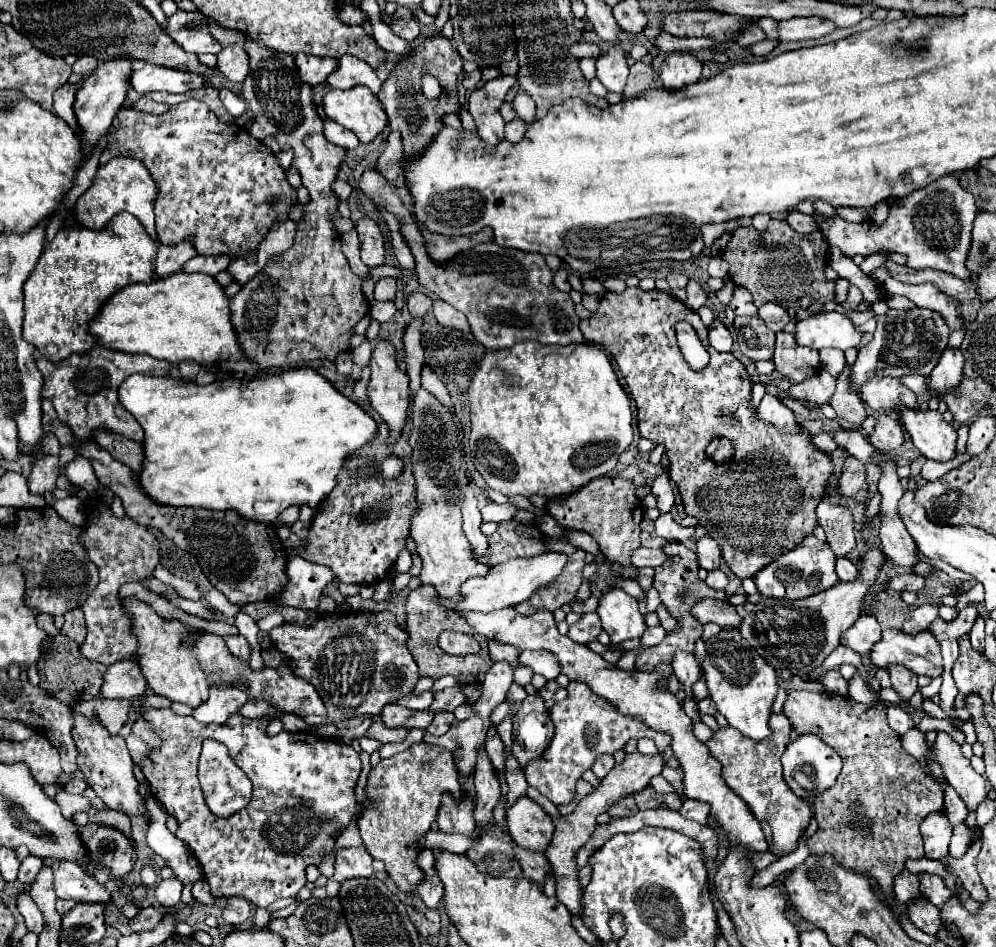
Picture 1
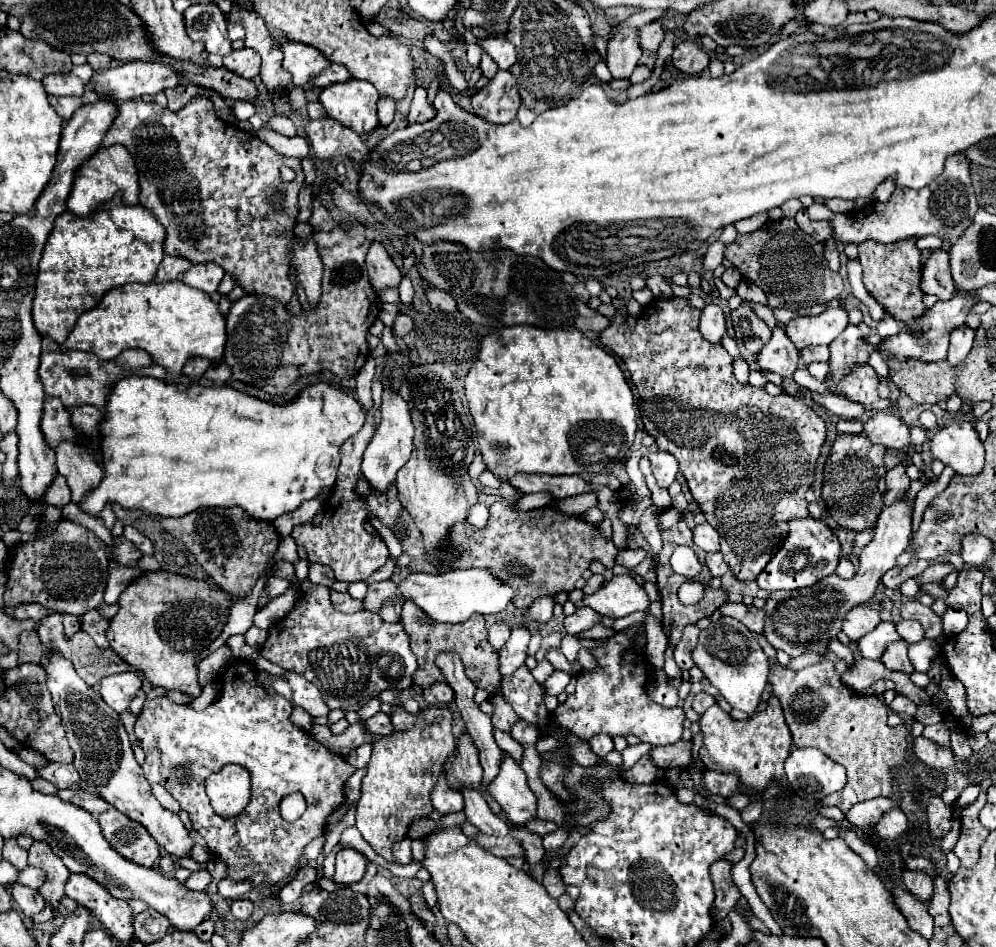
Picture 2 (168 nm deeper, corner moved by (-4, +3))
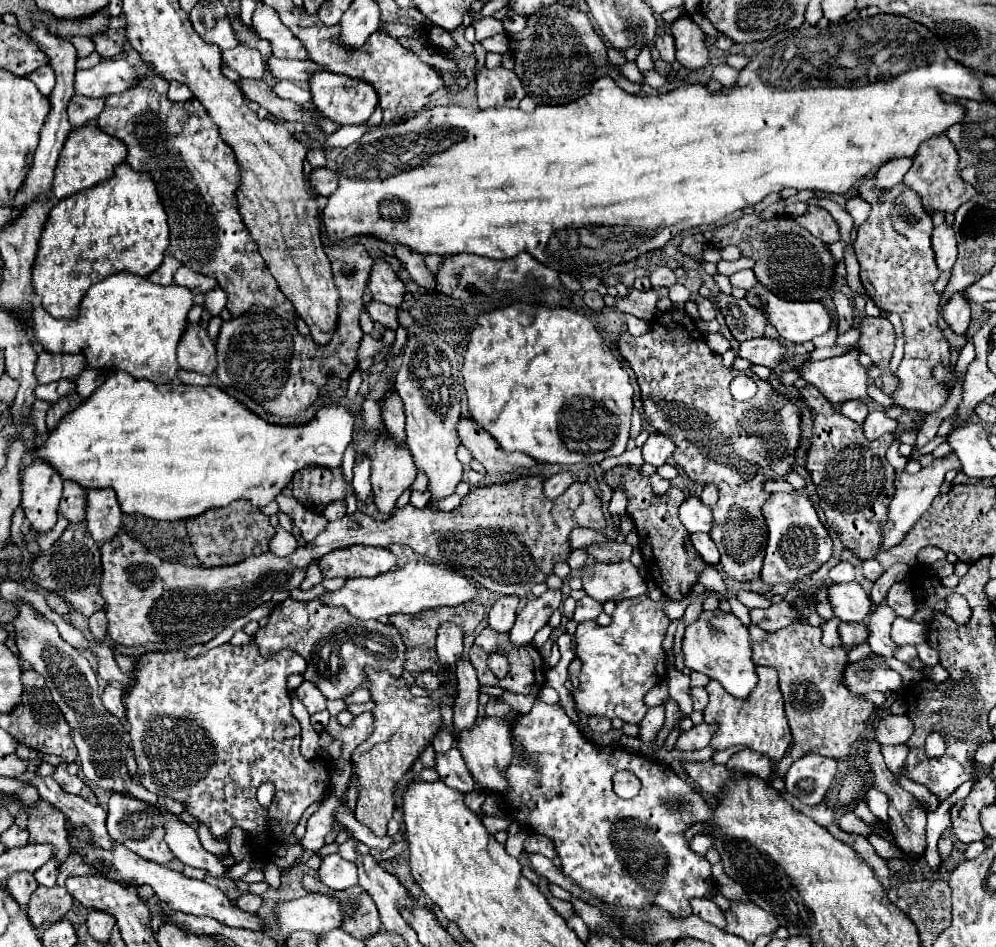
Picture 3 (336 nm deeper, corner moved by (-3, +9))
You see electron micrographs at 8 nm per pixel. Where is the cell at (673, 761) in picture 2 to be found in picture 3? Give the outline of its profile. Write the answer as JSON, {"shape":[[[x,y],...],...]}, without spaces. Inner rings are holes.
{"shape":[[[701,722],[699,726],[693,726],[689,732],[683,732],[677,742],[675,742],[675,750],[701,750],[705,746],[709,746],[711,738],[715,734],[715,726]]]}

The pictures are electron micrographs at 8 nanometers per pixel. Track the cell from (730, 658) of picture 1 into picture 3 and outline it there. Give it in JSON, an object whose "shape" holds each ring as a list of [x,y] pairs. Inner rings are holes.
{"shape":[[[703,610],[699,618],[685,628],[681,652],[683,652],[685,668],[719,680],[723,688],[735,698],[749,696],[757,684],[757,672],[751,660],[749,632],[735,614],[725,614],[721,610],[713,610],[713,612]]]}

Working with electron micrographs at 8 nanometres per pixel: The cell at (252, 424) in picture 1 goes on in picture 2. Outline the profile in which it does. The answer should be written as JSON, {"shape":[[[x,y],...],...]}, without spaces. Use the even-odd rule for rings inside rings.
{"shape":[[[126,376],[126,378],[120,378],[108,398],[108,404],[106,404],[106,418],[100,426],[102,430],[102,454],[104,454],[104,480],[100,482],[98,490],[92,490],[88,492],[82,502],[78,504],[78,508],[90,516],[96,516],[100,514],[100,510],[104,508],[106,502],[120,502],[124,508],[130,508],[130,510],[144,510],[144,512],[150,512],[150,514],[158,514],[158,516],[184,516],[184,514],[190,514],[192,510],[198,510],[198,508],[230,508],[230,506],[240,506],[242,510],[246,510],[252,518],[256,520],[276,520],[278,516],[282,514],[288,514],[292,510],[296,510],[304,500],[312,500],[316,498],[322,490],[328,490],[334,486],[334,480],[336,480],[336,468],[338,468],[338,450],[340,446],[350,438],[354,436],[360,428],[364,426],[364,410],[360,408],[360,404],[348,396],[346,392],[330,386],[330,384],[324,384],[324,382],[314,382],[314,384],[308,384],[294,400],[286,402],[286,404],[274,404],[274,402],[266,402],[266,400],[260,400],[260,398],[252,398],[240,390],[234,390],[230,386],[200,386],[200,384],[166,384],[158,378],[150,378],[150,376]]]}

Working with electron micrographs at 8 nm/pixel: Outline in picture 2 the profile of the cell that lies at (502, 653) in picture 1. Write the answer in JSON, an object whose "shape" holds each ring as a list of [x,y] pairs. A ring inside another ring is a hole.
{"shape":[[[496,622],[494,626],[490,626],[490,630],[488,630],[488,642],[492,644],[494,650],[500,650],[500,648],[508,642],[508,638],[510,638],[510,628],[508,628],[508,624]]]}

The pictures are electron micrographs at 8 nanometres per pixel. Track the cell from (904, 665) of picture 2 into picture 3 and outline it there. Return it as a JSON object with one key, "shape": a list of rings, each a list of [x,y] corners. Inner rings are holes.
{"shape":[[[883,604],[877,606],[867,618],[867,628],[869,628],[867,642],[875,654],[893,656],[893,652],[897,650],[897,644],[891,642],[891,636],[889,636],[893,620],[895,620],[895,612]]]}

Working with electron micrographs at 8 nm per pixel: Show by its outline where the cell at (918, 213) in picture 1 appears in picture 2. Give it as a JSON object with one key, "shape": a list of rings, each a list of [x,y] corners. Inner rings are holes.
{"shape":[[[964,154],[950,156],[946,160],[944,172],[928,186],[920,190],[910,188],[896,188],[892,198],[886,204],[874,202],[868,204],[862,210],[848,213],[832,212],[824,204],[812,204],[808,208],[808,214],[812,220],[828,220],[832,226],[832,234],[842,244],[862,244],[864,240],[876,240],[882,244],[894,244],[908,238],[924,238],[928,234],[938,236],[944,242],[956,244],[956,238],[968,230],[972,224],[972,218],[976,210],[980,210],[980,204],[976,202],[976,194],[970,182],[970,162]]]}

